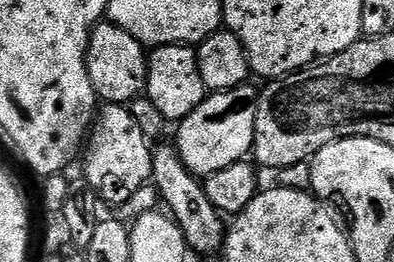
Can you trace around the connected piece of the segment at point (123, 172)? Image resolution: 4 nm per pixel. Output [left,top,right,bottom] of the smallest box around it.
[83,104,153,207]

